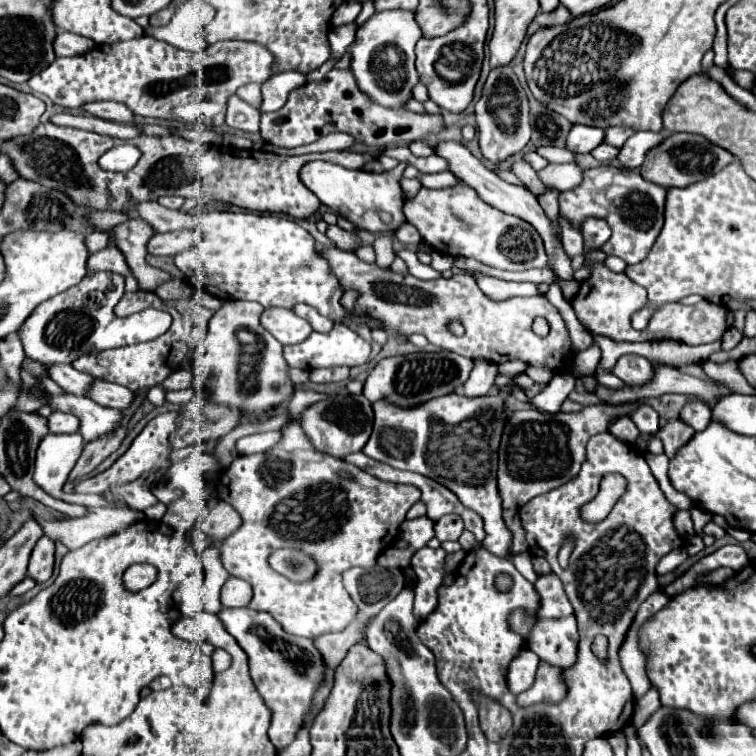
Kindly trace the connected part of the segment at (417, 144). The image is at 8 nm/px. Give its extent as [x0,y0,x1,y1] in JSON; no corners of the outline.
[408,141,434,157]

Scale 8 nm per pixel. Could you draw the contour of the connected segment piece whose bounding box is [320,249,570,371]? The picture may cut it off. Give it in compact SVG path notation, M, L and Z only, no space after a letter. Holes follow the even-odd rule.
M324 249L320 255L328 261L342 291L354 289L358 293L354 313L382 323L388 333L422 333L438 349L454 351L470 359L484 357L494 363L522 359L530 365L550 365L552 369L560 367L558 371L566 369L566 359L570 357L568 329L558 309L546 297L512 297L506 301L492 301L466 271L456 273L450 279L438 277L434 281L420 281L412 275L402 277L390 269L380 269L376 263L364 263L354 253L340 249ZM538 315L546 317L550 323L550 333L546 337L536 337L532 333L532 321ZM450 321L460 321L466 333L462 337L452 335L446 327Z

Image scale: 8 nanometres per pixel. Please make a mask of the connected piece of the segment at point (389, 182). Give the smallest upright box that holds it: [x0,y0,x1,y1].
[300,163,408,231]

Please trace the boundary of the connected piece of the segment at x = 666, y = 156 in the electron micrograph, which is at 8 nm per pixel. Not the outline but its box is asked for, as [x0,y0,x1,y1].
[640,133,734,187]

